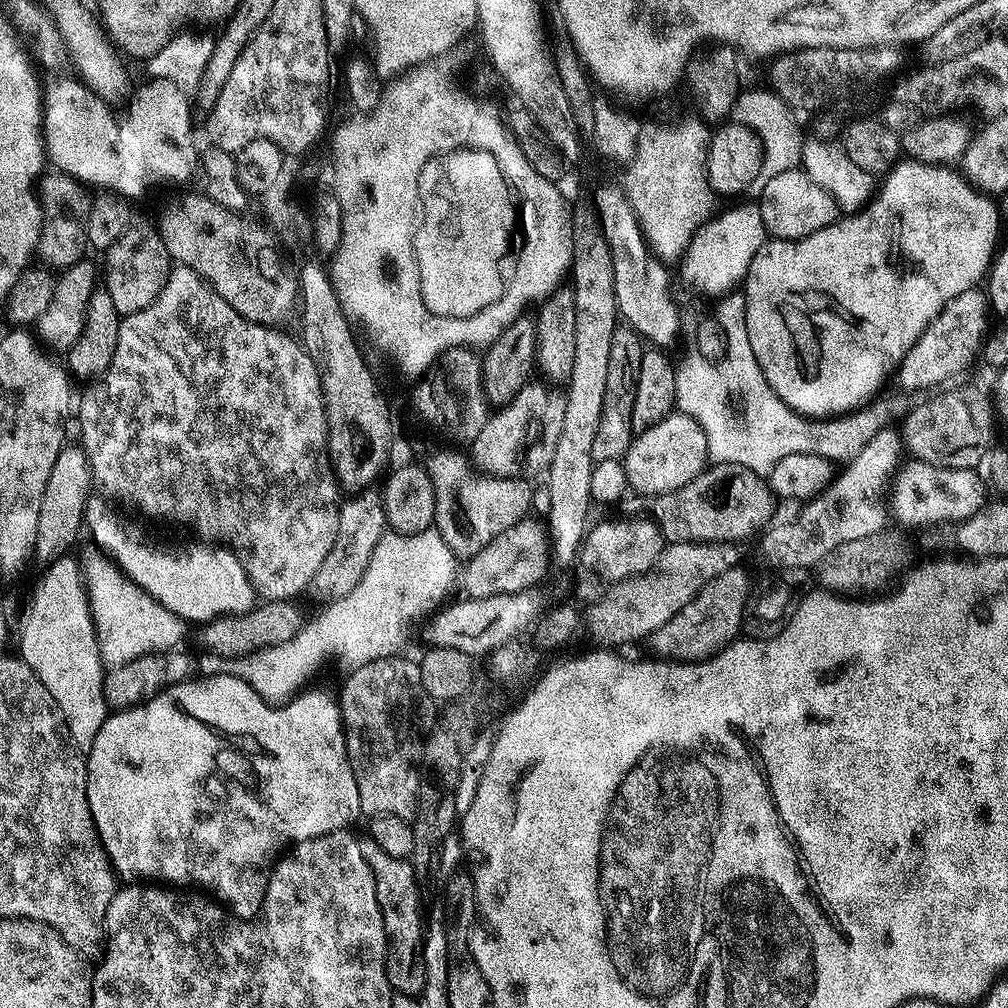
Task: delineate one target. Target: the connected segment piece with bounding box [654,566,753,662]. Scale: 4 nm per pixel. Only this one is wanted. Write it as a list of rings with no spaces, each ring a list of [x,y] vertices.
[[[744,566],[718,574],[718,578],[714,578],[714,582],[707,584],[694,599],[686,602],[686,606],[682,606],[682,610],[678,610],[678,614],[666,622],[666,626],[658,629],[654,637],[655,655],[677,662],[695,662],[715,656],[741,635],[753,599],[751,596],[752,580]]]

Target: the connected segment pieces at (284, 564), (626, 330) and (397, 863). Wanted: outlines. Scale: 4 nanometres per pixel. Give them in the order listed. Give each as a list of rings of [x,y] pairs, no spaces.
[[[183,266],[173,267],[171,274],[168,275],[168,281],[166,286],[162,290],[162,294],[158,294],[158,298],[146,310],[140,310],[130,316],[125,316],[121,319],[120,329],[118,330],[118,346],[114,346],[114,358],[110,362],[108,369],[104,371],[102,378],[97,379],[95,383],[91,385],[92,388],[84,397],[79,397],[78,408],[80,404],[80,437],[78,437],[79,443],[82,445],[84,453],[88,456],[90,462],[90,470],[92,471],[93,485],[109,501],[117,502],[121,500],[124,504],[129,504],[132,508],[137,508],[140,512],[145,512],[148,516],[157,516],[160,520],[173,520],[176,524],[189,524],[192,528],[197,528],[201,532],[201,537],[204,538],[216,538],[212,536],[218,536],[219,541],[226,542],[227,547],[231,548],[236,553],[238,559],[242,562],[242,566],[246,570],[246,574],[250,578],[252,588],[256,592],[257,597],[261,601],[265,600],[291,600],[299,597],[299,592],[304,587],[311,585],[315,581],[318,574],[318,568],[322,566],[322,562],[326,562],[326,554],[330,554],[330,550],[334,546],[334,542],[338,538],[338,518],[340,517],[340,505],[342,500],[341,485],[335,475],[327,467],[320,468],[320,451],[323,453],[326,448],[326,441],[328,439],[328,411],[324,409],[324,391],[320,385],[320,375],[318,370],[314,366],[314,362],[306,353],[304,353],[303,347],[295,339],[292,340],[288,336],[282,336],[282,332],[278,330],[264,329],[260,324],[250,324],[247,320],[242,318],[242,314],[238,314],[234,309],[226,302],[222,302],[220,295],[214,291],[211,286],[204,281],[194,270]]]
[[[627,322],[617,323],[610,343],[609,366],[607,367],[606,392],[602,399],[602,414],[598,421],[598,432],[594,437],[593,458],[595,462],[607,460],[623,461],[628,447],[632,445],[634,433],[634,390],[638,382],[638,366],[642,366],[645,341]]]
[[[371,838],[360,840],[362,858],[374,874],[374,890],[382,910],[382,922],[388,935],[388,981],[393,993],[419,997],[426,986],[426,960],[423,958],[424,912],[420,909],[420,884],[411,859],[391,857]]]

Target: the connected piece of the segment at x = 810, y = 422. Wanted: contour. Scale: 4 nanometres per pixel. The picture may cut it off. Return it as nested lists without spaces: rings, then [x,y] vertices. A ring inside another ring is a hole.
[[[731,292],[722,296],[718,303],[722,310],[730,310],[730,342],[732,350],[727,350],[723,361],[714,363],[702,359],[695,354],[689,354],[676,368],[675,396],[676,408],[685,416],[692,417],[706,434],[708,455],[715,463],[739,465],[744,469],[765,477],[787,455],[808,454],[824,456],[827,460],[847,464],[862,452],[875,434],[886,427],[895,425],[920,408],[927,401],[927,393],[922,391],[906,392],[896,390],[887,398],[877,397],[868,405],[859,407],[851,413],[843,413],[839,417],[810,418],[795,412],[786,403],[782,402],[766,380],[766,376],[758,366],[754,350],[750,347],[750,338],[746,331],[745,298],[743,293]]]

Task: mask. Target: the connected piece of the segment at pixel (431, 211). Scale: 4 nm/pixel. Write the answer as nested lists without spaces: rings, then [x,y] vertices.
[[[460,148],[457,152],[445,152],[444,155],[434,156],[430,162],[426,162],[426,166],[422,166],[422,170],[420,171],[418,190],[420,192],[422,219],[420,221],[420,229],[416,235],[416,261],[418,262],[422,298],[426,302],[428,309],[439,316],[462,318],[463,316],[476,314],[484,306],[489,306],[490,303],[495,302],[502,295],[506,287],[505,277],[500,277],[500,259],[504,256],[504,247],[508,244],[508,235],[512,232],[512,223],[515,225],[518,220],[518,212],[514,207],[514,192],[509,187],[507,181],[504,180],[502,172],[490,154],[466,148]]]

